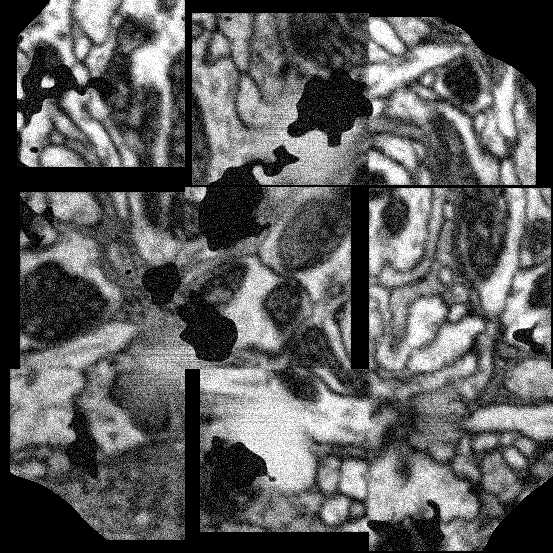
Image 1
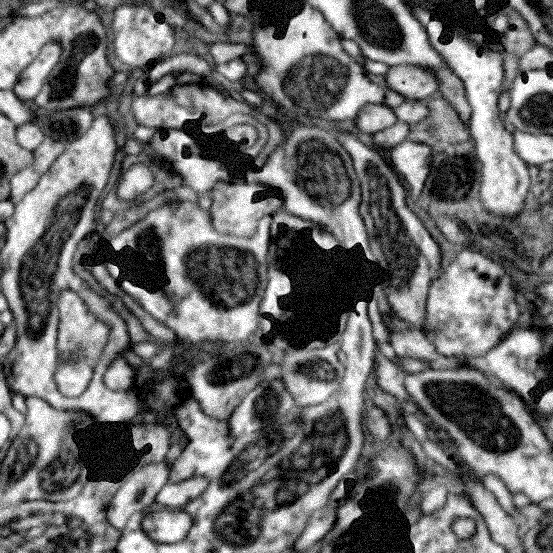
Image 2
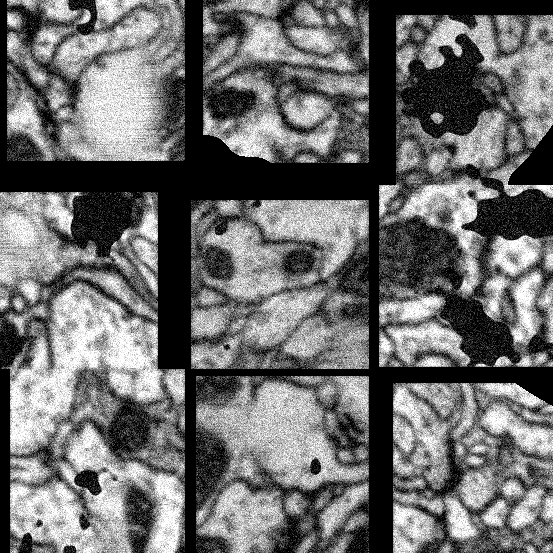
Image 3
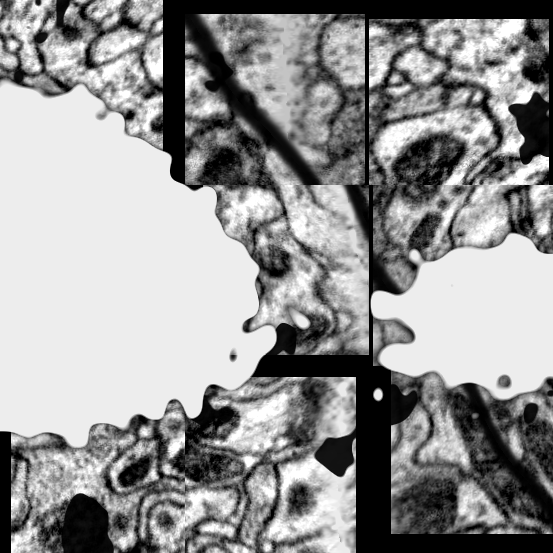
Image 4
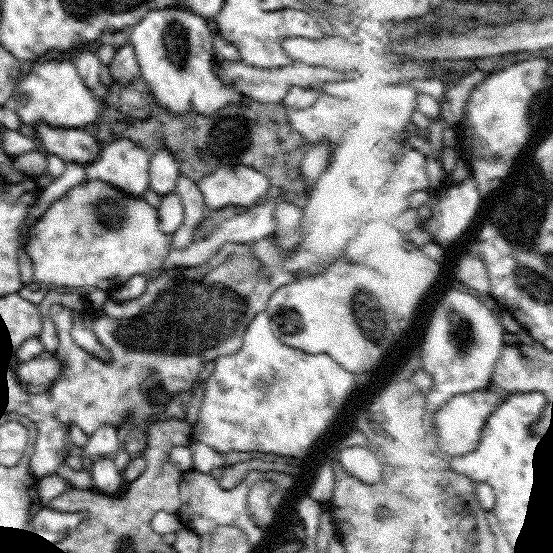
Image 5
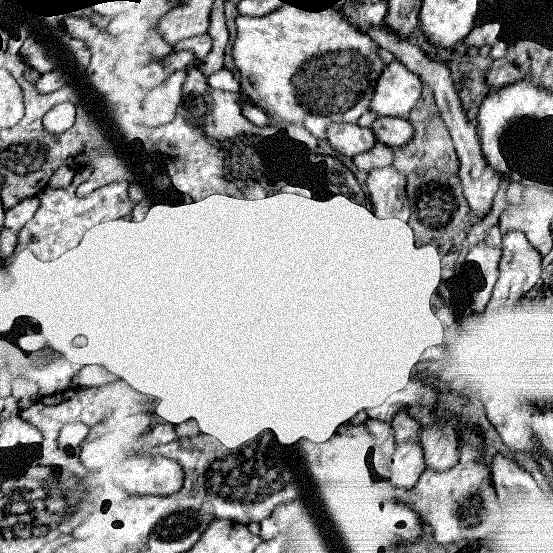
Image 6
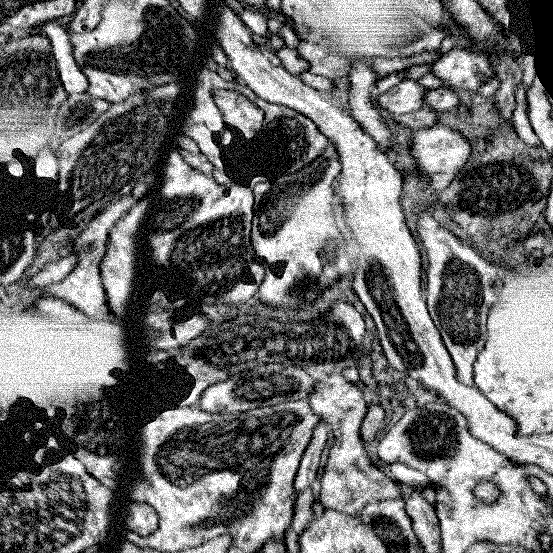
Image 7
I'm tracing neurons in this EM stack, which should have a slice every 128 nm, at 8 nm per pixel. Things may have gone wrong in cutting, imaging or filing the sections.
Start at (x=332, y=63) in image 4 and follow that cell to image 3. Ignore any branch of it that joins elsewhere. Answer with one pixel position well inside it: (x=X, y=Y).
(x=477, y=137)

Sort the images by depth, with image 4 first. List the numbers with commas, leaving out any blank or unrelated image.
4, 3, 5, 6, 2, 1, 7

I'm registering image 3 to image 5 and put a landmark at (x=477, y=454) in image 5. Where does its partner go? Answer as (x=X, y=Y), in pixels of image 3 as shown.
(x=131, y=1)

